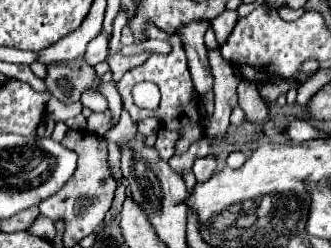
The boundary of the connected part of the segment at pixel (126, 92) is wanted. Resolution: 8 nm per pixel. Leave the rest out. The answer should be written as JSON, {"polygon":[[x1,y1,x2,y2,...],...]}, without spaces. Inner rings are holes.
{"polygon":[[148,23,144,27,144,35,146,35,146,39,164,39,164,41,168,41,172,45,172,51,168,55,152,53,142,65,138,65,138,67,130,69,128,73,124,73,124,77,118,81,118,91,122,95,122,105,128,109,134,123,138,123,142,119,148,119,148,117,156,117,164,129,180,133,180,141,176,143,176,149,174,149,174,155,178,155,178,153,188,151,188,147,192,143,196,143,196,139,204,137,204,117,202,117,200,107,198,107,198,93,192,87,192,77,190,77,190,71,188,71,186,51,184,51,180,35,178,33,168,35,168,33,160,31,154,23],[140,81,154,81,160,87,162,99,160,99,160,107,156,111,146,111,146,109,140,109,140,107,134,105,132,87]]}

